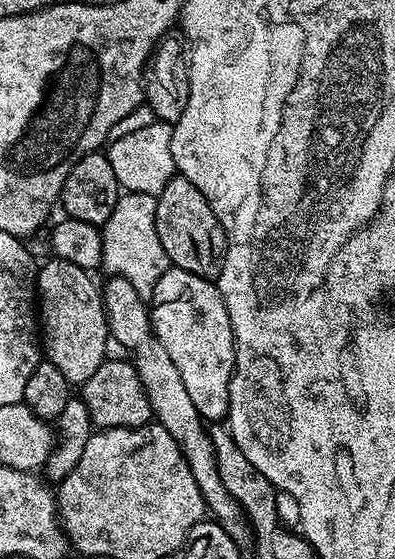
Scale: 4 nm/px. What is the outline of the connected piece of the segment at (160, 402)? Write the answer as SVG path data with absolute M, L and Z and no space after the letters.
M110 276L109 282L103 285L103 300L105 302L105 318L109 321L109 336L127 348L133 349L131 360L137 369L139 379L147 391L147 399L153 408L153 416L156 424L161 425L167 431L170 442L177 446L188 463L191 475L199 487L199 491L205 500L206 510L211 514L212 520L227 531L233 542L248 542L251 537L251 529L247 524L247 518L241 511L241 504L231 499L231 493L223 487L223 481L219 479L218 468L215 467L215 451L209 439L209 433L201 420L199 411L195 411L195 403L191 403L187 395L187 387L183 387L183 378L171 363L171 355L167 355L163 343L155 335L151 320L151 309L146 298L127 279Z

